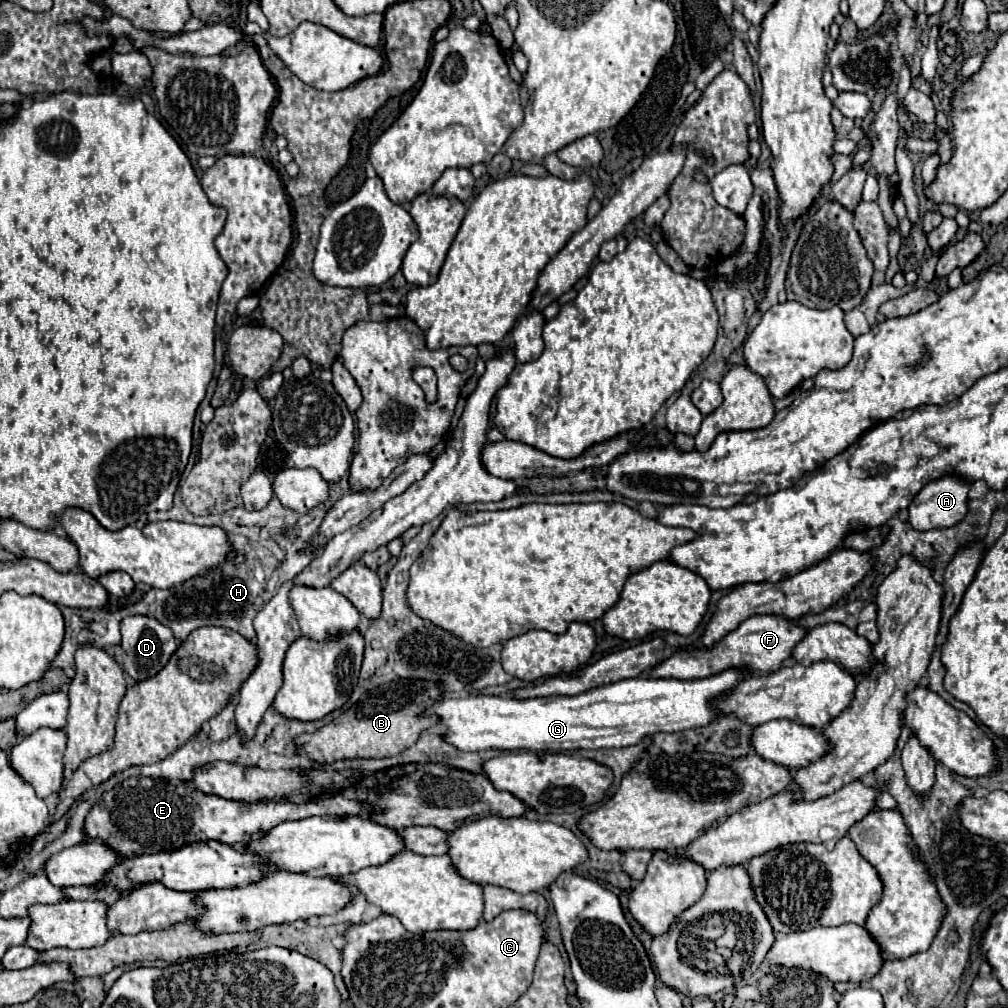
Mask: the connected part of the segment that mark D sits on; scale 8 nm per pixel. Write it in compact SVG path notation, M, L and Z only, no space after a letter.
M128 615L128 617L122 619L120 629L122 629L122 643L120 643L120 647L126 651L126 655L122 655L124 671L134 681L142 681L142 679L148 679L148 677L156 675L168 663L170 655L178 649L178 643L176 643L176 637L174 637L172 629L168 629L166 625L160 625L160 621L156 621L154 617Z

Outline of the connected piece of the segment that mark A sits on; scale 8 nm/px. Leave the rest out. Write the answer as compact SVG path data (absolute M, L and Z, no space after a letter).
M954 473L930 481L910 505L910 525L918 531L928 531L960 523L968 513L970 487L972 483Z

